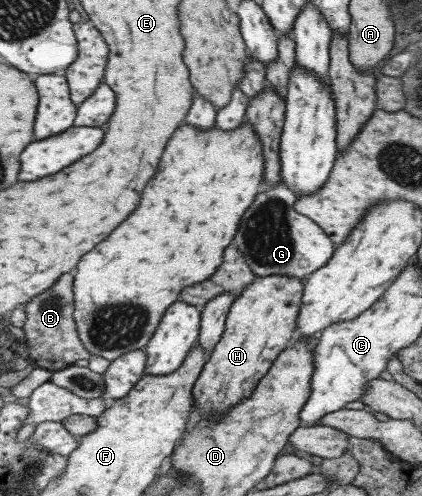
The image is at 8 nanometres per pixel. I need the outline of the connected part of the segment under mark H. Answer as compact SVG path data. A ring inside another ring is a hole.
M287 275L254 276L253 281L245 285L241 295L233 299L227 312L224 331L217 340L213 352L202 365L192 388L193 410L199 413L200 419L205 419L209 423L219 421L233 405L237 405L241 399L249 398L253 394L255 385L265 375L269 365L273 364L277 355L293 340L295 321L301 305L303 281Z

